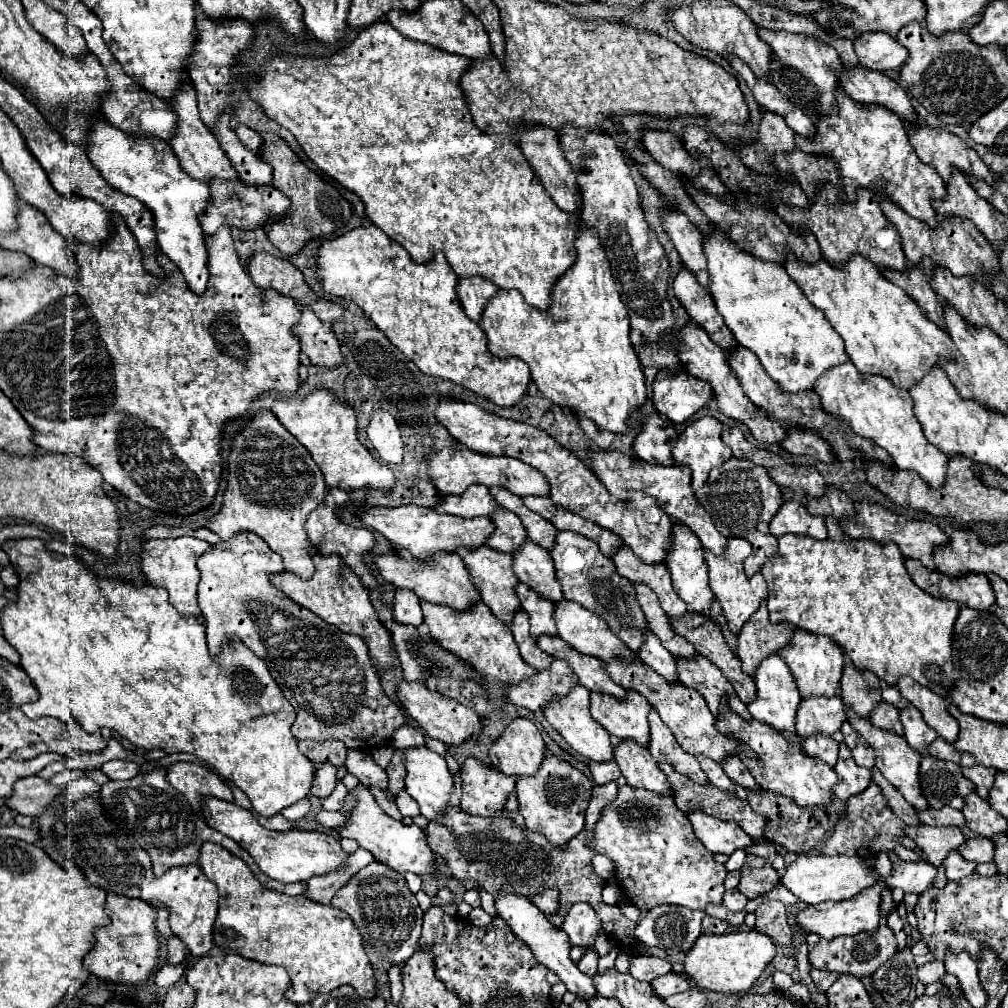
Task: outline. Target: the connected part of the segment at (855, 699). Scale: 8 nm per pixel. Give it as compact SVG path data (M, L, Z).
M848 657L844 663L840 691L842 691L840 697L844 705L850 707L858 717L870 717L874 707L882 703L878 677L870 671L856 669Z

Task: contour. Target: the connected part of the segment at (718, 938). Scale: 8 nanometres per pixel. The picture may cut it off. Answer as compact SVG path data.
M732 931L724 935L702 935L698 937L698 945L686 953L684 973L690 975L700 989L736 995L752 989L760 973L768 967L768 963L776 957L776 947L770 937L750 931Z

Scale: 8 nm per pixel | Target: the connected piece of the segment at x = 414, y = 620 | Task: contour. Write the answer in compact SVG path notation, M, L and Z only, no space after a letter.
M396 589L394 597L394 615L398 623L418 627L422 623L422 609L418 597L410 589Z

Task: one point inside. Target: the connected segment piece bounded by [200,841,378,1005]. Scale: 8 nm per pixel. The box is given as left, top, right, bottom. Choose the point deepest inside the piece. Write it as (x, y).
(319, 946)

